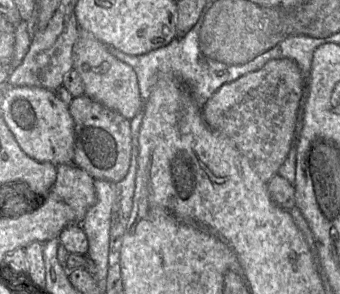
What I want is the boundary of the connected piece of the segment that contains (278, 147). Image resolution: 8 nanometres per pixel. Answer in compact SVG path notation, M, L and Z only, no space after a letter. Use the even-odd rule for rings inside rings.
M272 59L260 69L223 84L206 102L202 116L207 126L230 138L267 183L285 161L295 131L303 78L291 59Z

